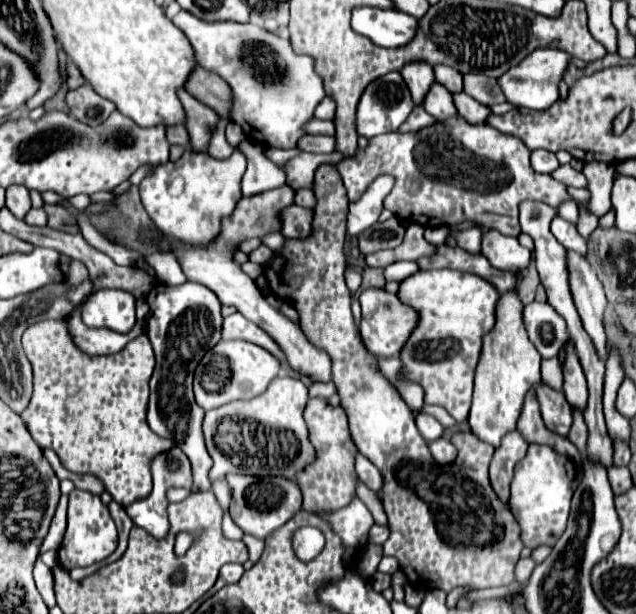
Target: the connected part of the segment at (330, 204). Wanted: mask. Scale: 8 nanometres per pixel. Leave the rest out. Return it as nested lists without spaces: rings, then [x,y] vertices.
[[[321,164],[315,170],[315,208],[313,208],[313,230],[311,236],[303,240],[285,240],[283,248],[273,252],[273,258],[263,268],[263,274],[269,282],[269,288],[275,296],[291,300],[299,312],[299,324],[305,336],[319,348],[323,348],[333,360],[333,382],[341,398],[341,408],[347,414],[351,438],[357,444],[359,452],[369,458],[383,476],[383,486],[379,490],[379,500],[389,518],[391,536],[383,544],[383,556],[393,556],[399,562],[399,570],[407,576],[409,584],[419,590],[439,588],[451,592],[457,586],[475,586],[475,588],[493,588],[509,586],[515,576],[515,562],[523,550],[519,538],[519,524],[515,522],[509,506],[499,502],[497,494],[489,484],[489,462],[495,448],[479,440],[473,432],[457,432],[451,442],[457,448],[455,462],[437,464],[431,458],[427,442],[421,438],[413,412],[399,396],[397,388],[381,374],[377,356],[369,354],[359,338],[353,314],[351,314],[351,296],[345,286],[345,218],[347,218],[347,194],[343,180],[333,164]]]

